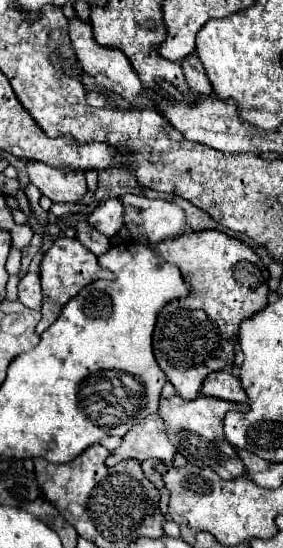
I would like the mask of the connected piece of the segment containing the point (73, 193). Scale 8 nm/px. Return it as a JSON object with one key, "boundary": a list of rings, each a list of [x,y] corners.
{"boundary":[[[28,163],[28,175],[52,203],[78,203],[88,191],[82,171],[60,171],[46,163]]]}

